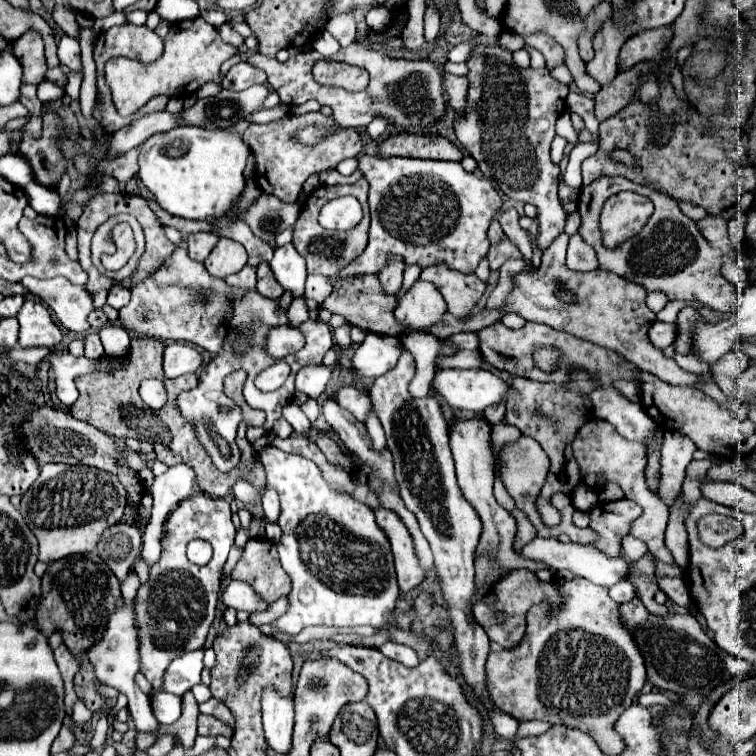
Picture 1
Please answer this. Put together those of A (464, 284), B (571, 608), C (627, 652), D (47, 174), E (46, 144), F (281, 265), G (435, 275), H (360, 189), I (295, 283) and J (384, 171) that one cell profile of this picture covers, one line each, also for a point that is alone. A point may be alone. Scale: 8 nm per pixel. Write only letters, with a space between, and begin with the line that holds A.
A G
B C
D E
F I
H
J

